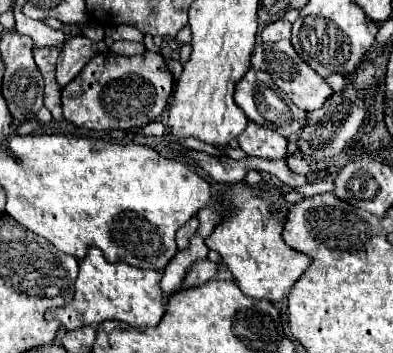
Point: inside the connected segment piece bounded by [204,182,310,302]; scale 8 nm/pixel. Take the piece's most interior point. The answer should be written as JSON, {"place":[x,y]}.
{"place":[249,238]}

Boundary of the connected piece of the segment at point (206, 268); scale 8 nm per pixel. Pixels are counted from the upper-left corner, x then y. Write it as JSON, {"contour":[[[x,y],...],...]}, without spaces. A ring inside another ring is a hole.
{"contour":[[[198,260],[190,272],[184,278],[184,288],[194,288],[194,286],[202,286],[208,280],[212,280],[218,272],[218,264],[210,262],[210,260]]]}

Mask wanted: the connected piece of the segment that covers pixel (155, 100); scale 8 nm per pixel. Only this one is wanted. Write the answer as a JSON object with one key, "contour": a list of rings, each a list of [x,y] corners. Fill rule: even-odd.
{"contour":[[[98,54],[86,68],[62,88],[64,118],[86,130],[128,130],[158,120],[172,94],[172,72],[160,54],[140,56]]]}

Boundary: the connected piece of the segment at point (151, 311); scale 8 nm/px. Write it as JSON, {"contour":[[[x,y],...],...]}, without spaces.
{"contour":[[[90,248],[86,258],[80,260],[80,274],[74,284],[74,300],[62,308],[50,310],[46,318],[58,320],[66,330],[98,326],[104,320],[120,320],[138,328],[154,326],[164,316],[164,296],[160,290],[160,278],[162,274],[154,270],[138,270],[124,262],[110,264],[104,260],[98,248]]]}

